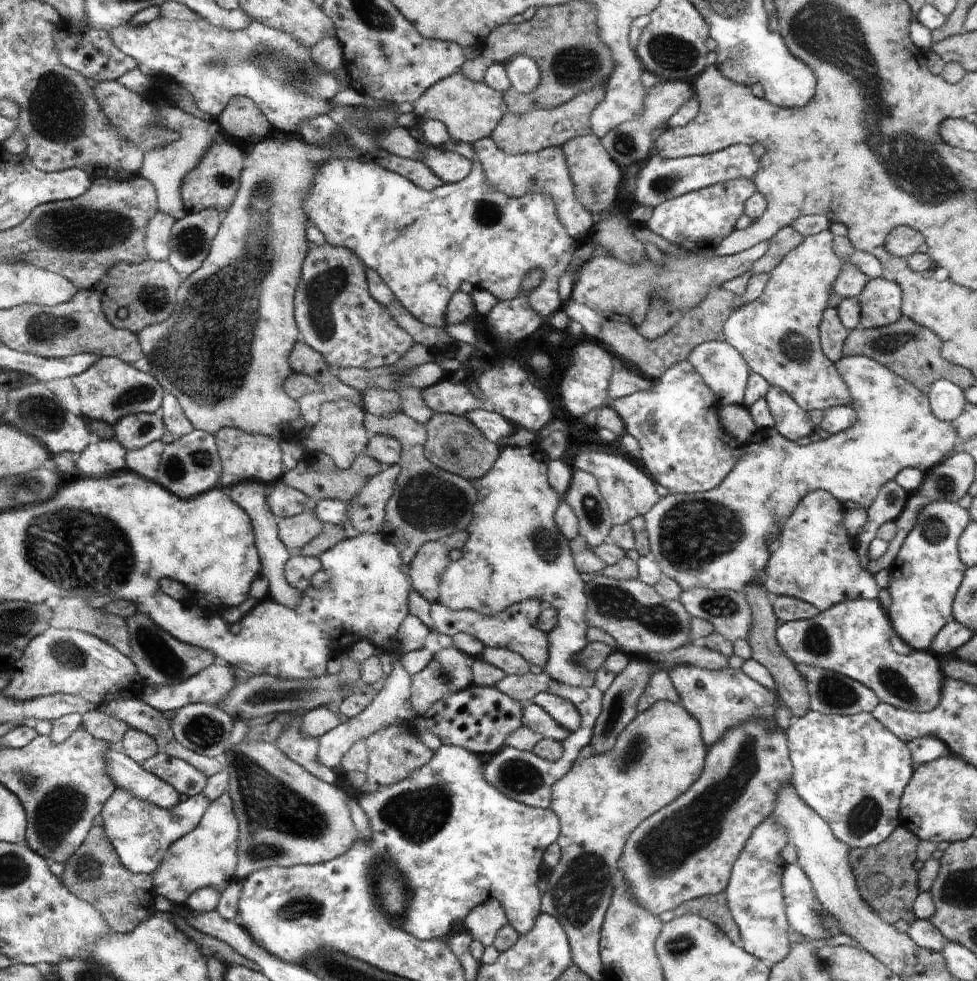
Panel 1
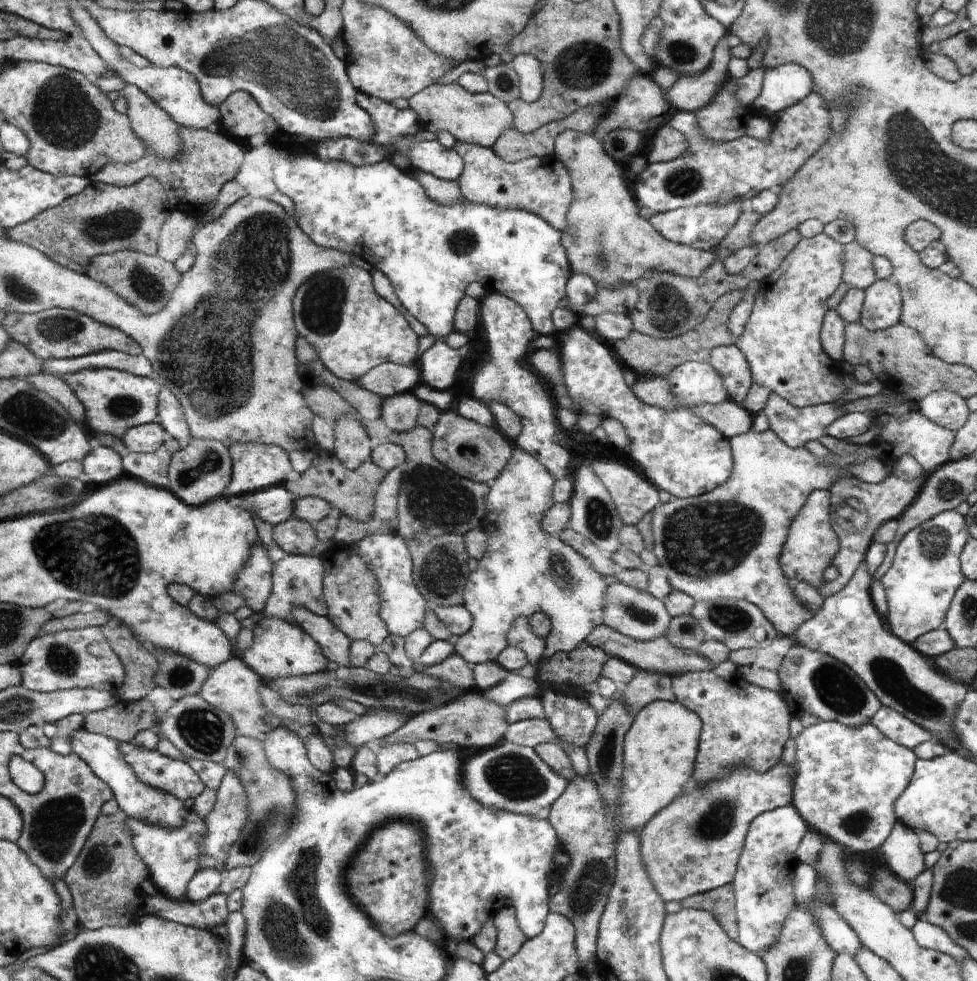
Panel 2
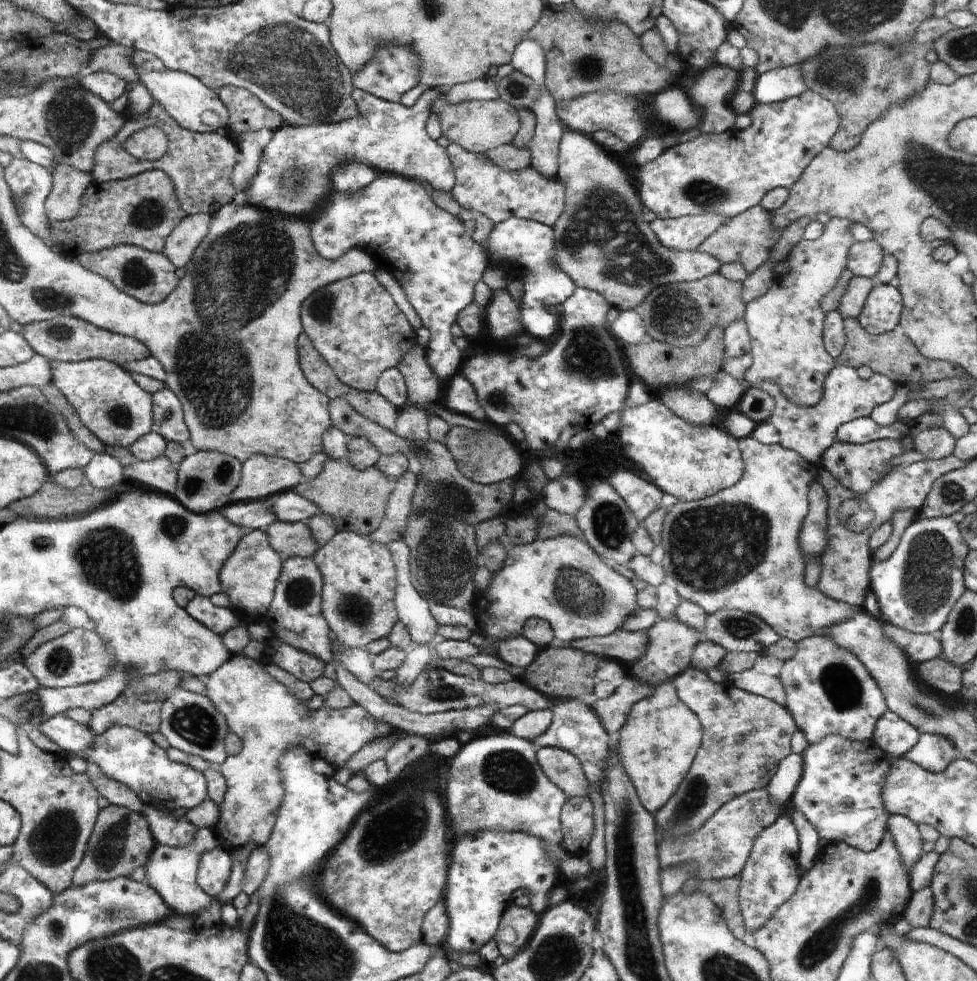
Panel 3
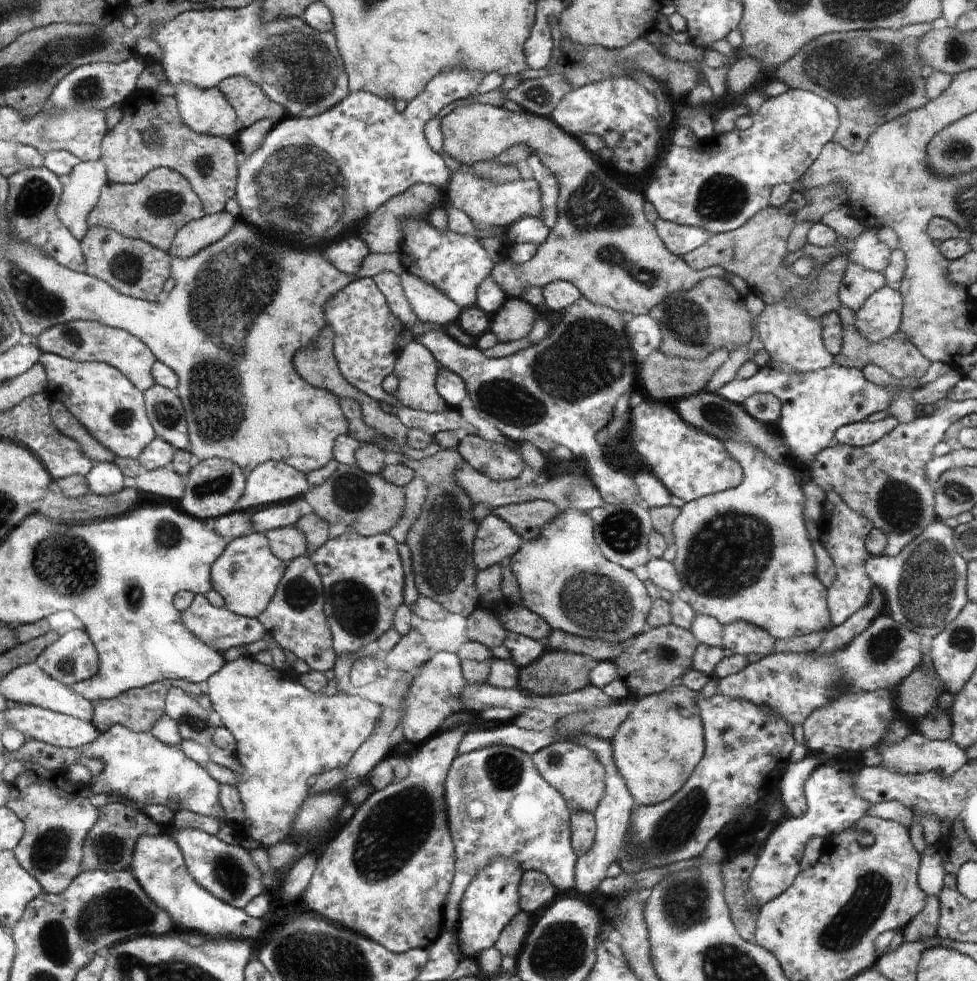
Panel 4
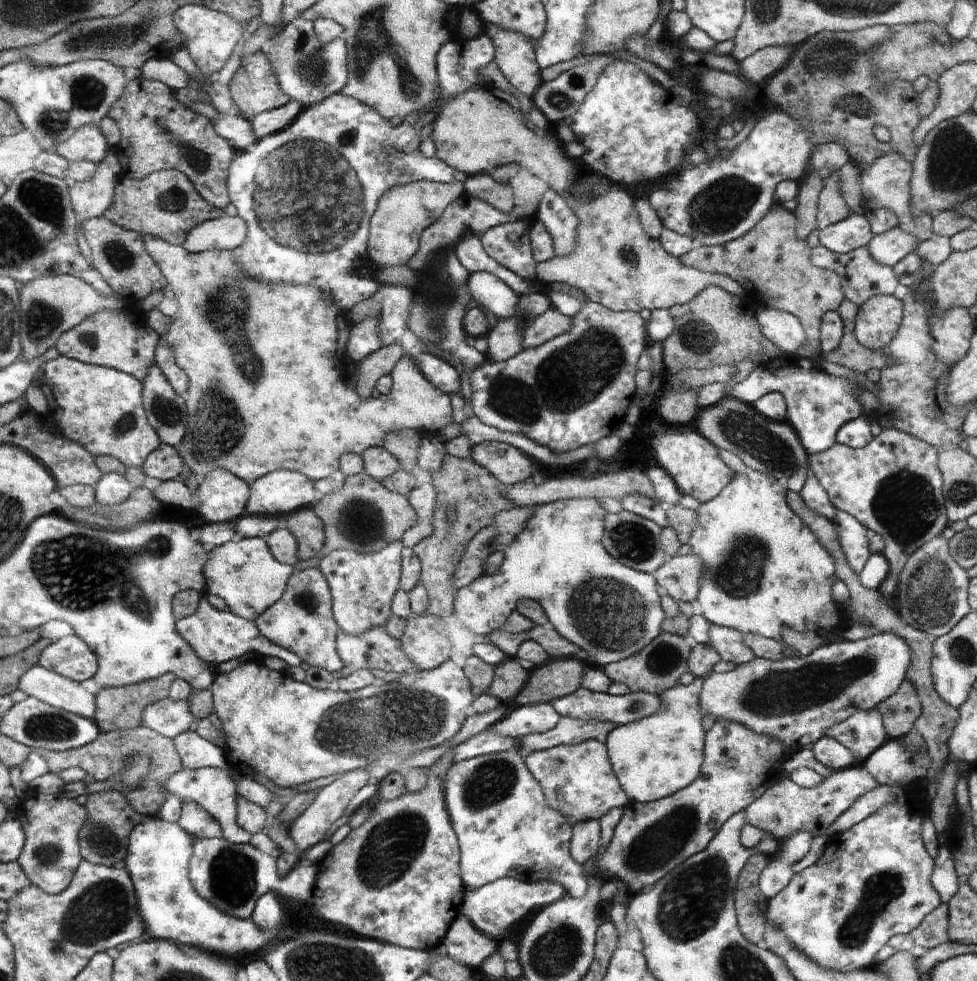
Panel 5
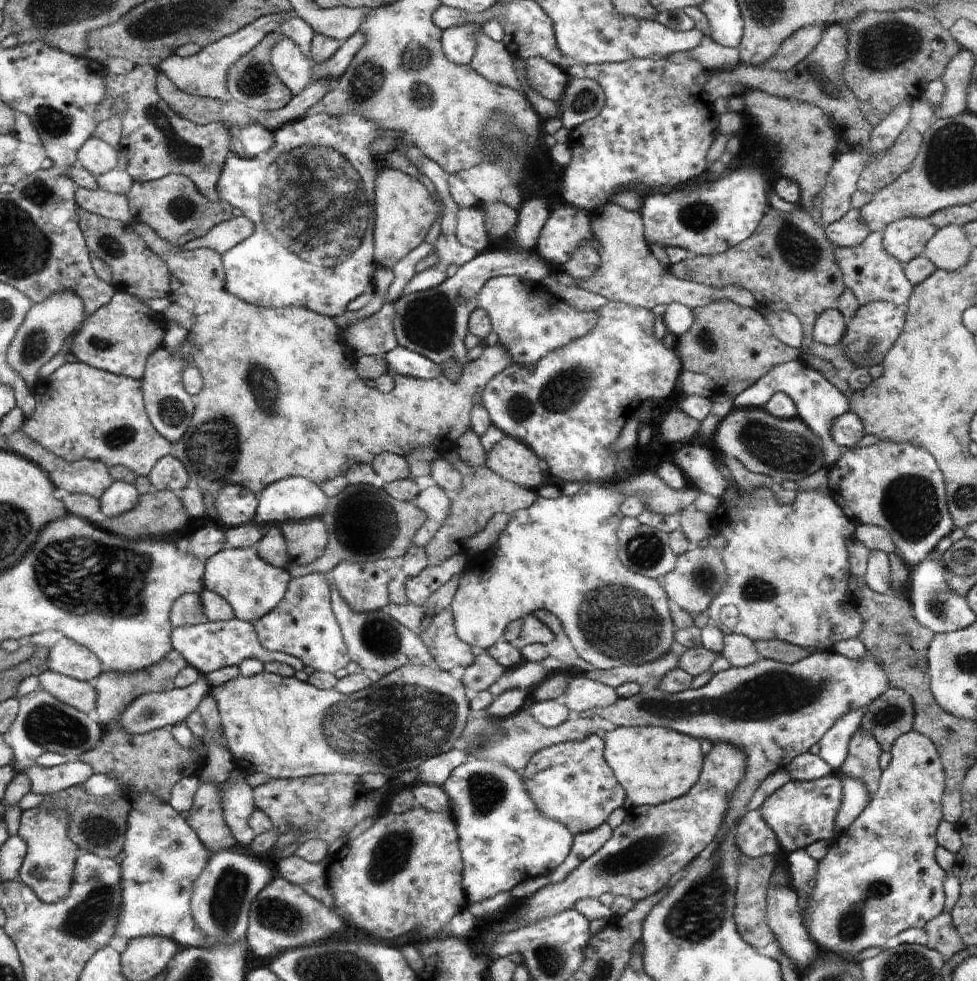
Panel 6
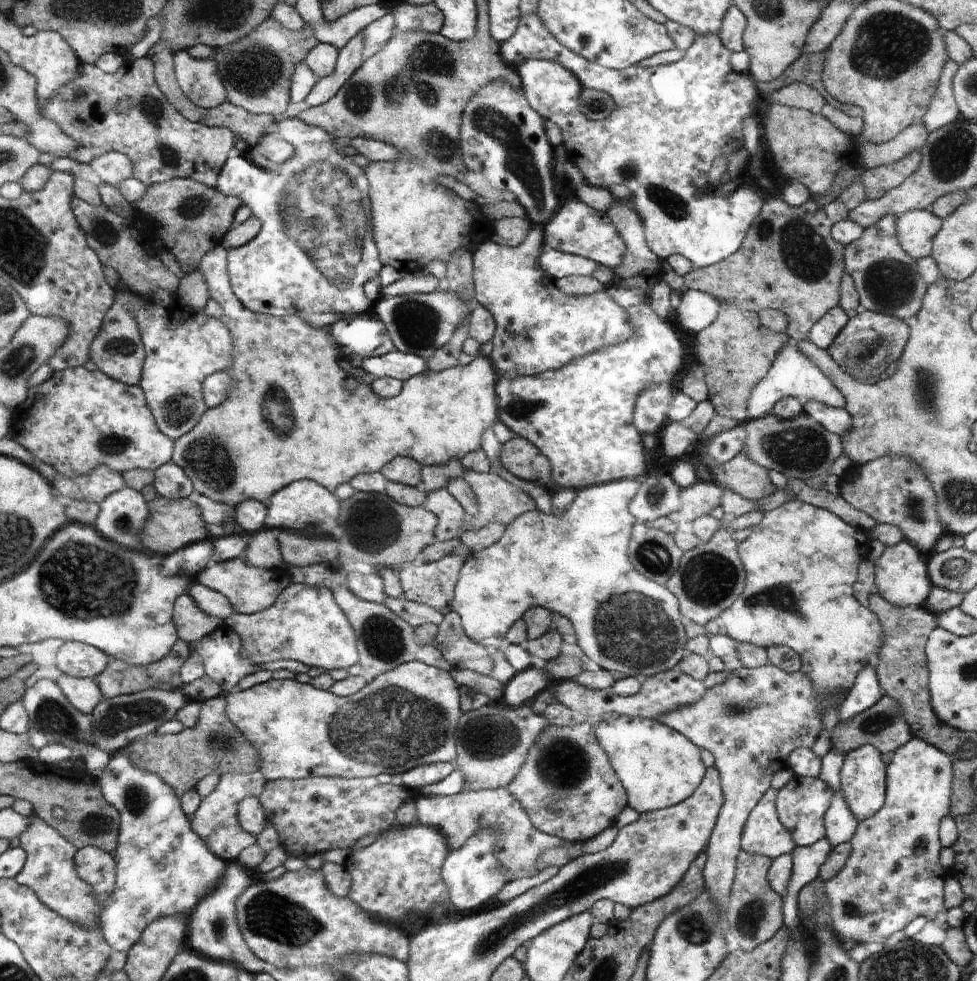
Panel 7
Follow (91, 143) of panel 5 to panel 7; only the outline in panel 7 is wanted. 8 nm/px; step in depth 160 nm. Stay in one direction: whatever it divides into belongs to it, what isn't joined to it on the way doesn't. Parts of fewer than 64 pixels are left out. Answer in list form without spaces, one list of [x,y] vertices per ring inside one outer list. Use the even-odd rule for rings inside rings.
[[[112,151],[95,158],[90,165],[102,178],[102,182],[115,187],[135,177],[133,160],[127,154],[119,153],[118,151]]]

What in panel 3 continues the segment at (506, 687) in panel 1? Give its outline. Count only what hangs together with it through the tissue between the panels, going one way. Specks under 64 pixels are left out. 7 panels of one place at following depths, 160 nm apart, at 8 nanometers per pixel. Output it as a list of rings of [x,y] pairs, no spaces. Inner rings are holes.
[[[342,663],[335,664],[337,684],[340,685],[349,695],[350,698],[360,706],[363,706],[376,721],[384,721],[391,724],[395,731],[400,734],[416,736],[436,736],[454,731],[470,731],[474,733],[475,728],[480,728],[484,724],[490,723],[491,716],[496,712],[495,707],[489,705],[479,705],[472,709],[458,709],[453,711],[444,711],[441,713],[422,714],[406,710],[400,705],[390,704],[382,698],[376,691],[373,691],[367,684],[360,682],[356,676],[345,669]]]

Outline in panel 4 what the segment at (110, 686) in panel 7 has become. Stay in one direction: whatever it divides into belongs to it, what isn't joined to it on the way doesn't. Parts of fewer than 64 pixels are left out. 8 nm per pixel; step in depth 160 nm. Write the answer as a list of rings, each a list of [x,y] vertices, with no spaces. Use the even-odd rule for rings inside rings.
[[[171,680],[154,681],[139,689],[130,689],[118,698],[104,699],[95,703],[94,724],[102,734],[108,733],[113,726],[121,724],[139,733],[150,733],[158,718],[165,714],[165,698],[170,690]]]

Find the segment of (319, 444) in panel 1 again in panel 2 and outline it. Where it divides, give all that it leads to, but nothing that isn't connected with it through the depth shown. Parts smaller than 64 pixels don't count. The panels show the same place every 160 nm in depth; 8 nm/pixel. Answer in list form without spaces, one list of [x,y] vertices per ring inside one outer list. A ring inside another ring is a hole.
[[[342,414],[334,423],[334,448],[332,453],[349,470],[359,469],[370,458],[370,438],[360,420]]]

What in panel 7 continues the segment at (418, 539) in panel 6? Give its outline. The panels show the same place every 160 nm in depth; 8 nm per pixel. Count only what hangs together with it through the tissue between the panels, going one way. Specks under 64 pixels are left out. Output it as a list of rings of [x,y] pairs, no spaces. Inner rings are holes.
[[[446,489],[434,491],[427,495],[423,507],[427,511],[432,511],[439,519],[435,540],[446,542],[459,538],[466,511],[455,495]]]

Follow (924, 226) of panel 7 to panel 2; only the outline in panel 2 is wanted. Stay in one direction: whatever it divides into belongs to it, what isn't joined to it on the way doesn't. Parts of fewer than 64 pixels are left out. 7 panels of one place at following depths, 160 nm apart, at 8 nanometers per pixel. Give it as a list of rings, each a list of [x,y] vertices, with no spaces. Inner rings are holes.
[[[856,241],[843,246],[843,283],[851,288],[864,291],[876,283],[878,275],[872,266],[874,255]]]

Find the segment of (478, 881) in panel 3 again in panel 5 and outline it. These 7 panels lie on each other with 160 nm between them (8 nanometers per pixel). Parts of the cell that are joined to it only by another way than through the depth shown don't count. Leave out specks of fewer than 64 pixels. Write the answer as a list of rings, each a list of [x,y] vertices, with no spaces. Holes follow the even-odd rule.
[[[504,877],[480,889],[468,891],[463,900],[463,914],[482,934],[501,941],[517,928],[519,920],[525,914],[539,911],[564,897],[568,897],[568,891],[560,883],[550,881],[527,883]]]

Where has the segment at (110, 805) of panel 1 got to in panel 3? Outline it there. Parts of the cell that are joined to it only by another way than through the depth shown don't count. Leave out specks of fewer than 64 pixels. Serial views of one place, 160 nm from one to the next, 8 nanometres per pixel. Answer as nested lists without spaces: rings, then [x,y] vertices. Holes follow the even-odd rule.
[[[200,829],[196,832],[195,842],[189,847],[171,847],[170,845],[155,845],[155,850],[148,857],[144,870],[147,884],[155,887],[166,900],[169,910],[178,915],[197,917],[200,912],[208,910],[212,897],[198,886],[198,870],[200,855],[208,849],[220,845],[221,841],[215,829]]]

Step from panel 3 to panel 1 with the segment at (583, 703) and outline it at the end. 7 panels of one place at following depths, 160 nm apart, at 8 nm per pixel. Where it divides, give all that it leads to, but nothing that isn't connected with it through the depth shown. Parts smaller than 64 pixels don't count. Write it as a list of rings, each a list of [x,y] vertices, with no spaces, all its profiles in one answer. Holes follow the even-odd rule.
[[[540,693],[524,701],[523,706],[537,704],[541,706],[563,729],[575,733],[581,725],[581,716],[578,709],[569,700],[557,694]]]

